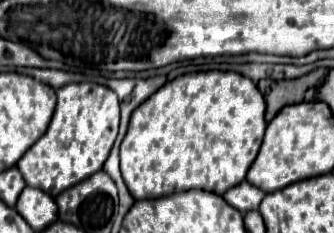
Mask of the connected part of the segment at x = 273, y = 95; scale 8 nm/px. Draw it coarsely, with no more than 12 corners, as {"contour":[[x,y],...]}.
{"contour":[[316,72],[296,80],[262,80],[266,122],[288,104],[304,100],[318,84]]}

